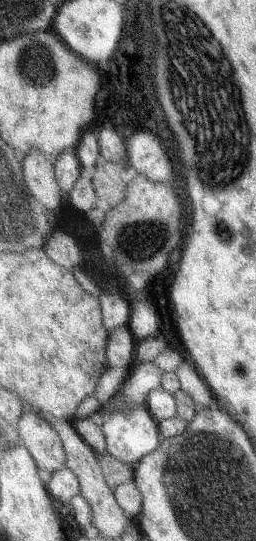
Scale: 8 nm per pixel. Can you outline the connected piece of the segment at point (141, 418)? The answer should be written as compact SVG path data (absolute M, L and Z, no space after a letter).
M135 406L133 412L119 410L105 415L102 430L108 453L134 467L163 442L160 426L145 406Z

